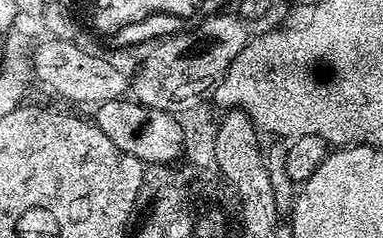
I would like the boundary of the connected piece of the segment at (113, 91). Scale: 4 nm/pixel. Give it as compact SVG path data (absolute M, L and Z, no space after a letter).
M48 39L44 48L37 49L31 58L31 66L37 78L41 77L54 92L68 101L95 107L122 96L124 81L121 81L115 60L99 57L88 49L79 49L75 40Z

